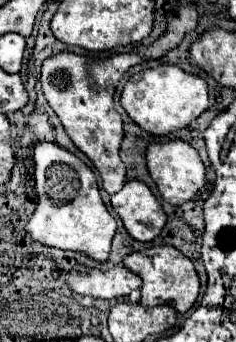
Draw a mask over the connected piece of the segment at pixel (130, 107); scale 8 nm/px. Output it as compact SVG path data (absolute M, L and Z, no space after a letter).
M161 63L153 69L141 73L141 77L131 77L121 93L121 105L127 115L147 133L169 135L193 119L197 119L207 109L207 81L199 75L183 71L179 65Z

